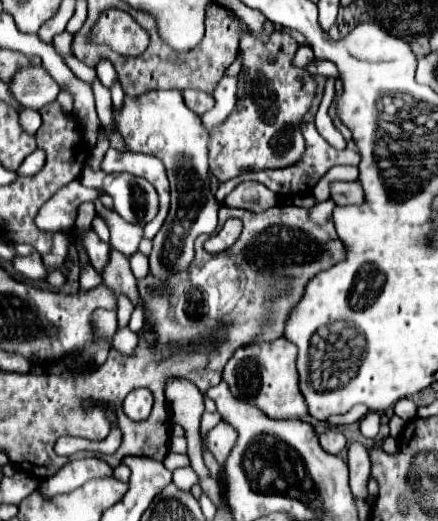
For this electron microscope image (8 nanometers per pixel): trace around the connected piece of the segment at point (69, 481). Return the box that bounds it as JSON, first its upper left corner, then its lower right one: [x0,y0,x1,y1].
[40,458,112,498]

